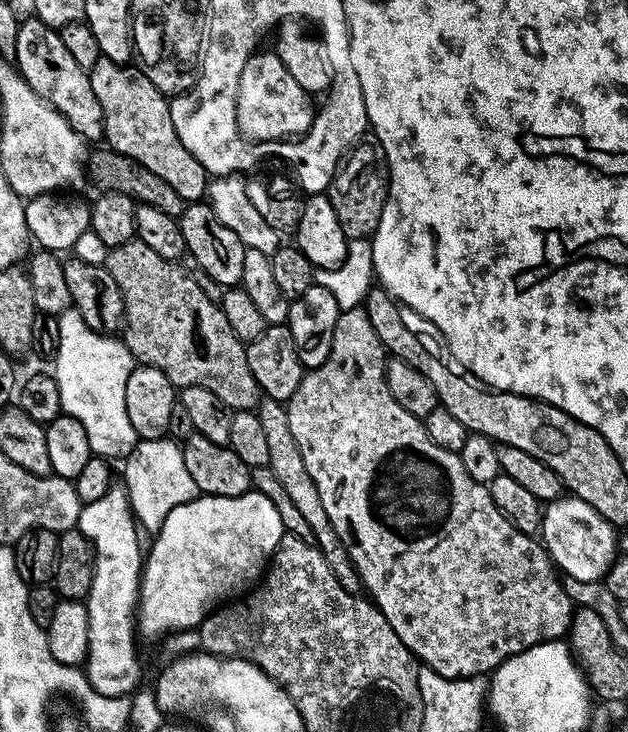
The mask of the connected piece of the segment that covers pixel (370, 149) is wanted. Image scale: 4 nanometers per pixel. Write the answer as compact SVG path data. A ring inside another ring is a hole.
M360 142L345 155L336 170L336 177L326 189L329 202L342 222L342 230L349 240L366 240L375 236L378 222L382 222L382 210L388 201L388 160L379 143L364 144Z

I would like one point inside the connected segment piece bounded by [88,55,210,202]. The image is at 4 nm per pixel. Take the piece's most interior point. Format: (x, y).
(138, 122)

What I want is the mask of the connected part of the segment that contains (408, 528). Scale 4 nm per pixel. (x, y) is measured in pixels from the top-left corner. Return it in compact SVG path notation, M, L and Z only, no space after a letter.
M363 306L351 308L341 312L338 322L334 322L334 342L330 346L330 358L326 358L322 366L305 371L298 390L294 390L292 397L286 401L290 432L298 444L306 469L318 488L318 495L322 498L323 509L330 518L334 533L338 534L350 562L360 576L363 591L386 618L386 622L394 626L394 634L402 638L402 642L417 661L442 678L459 680L461 676L484 676L491 673L503 660L508 660L514 654L522 654L522 650L530 646L567 637L572 627L574 605L566 594L558 569L546 548L537 537L522 534L522 530L515 528L510 518L506 518L506 514L502 514L502 510L494 506L494 498L490 498L488 485L474 482L474 478L466 474L466 466L462 466L457 453L442 450L442 446L434 446L434 442L430 442L430 434L426 434L421 417L410 414L410 410L402 410L402 406L394 402L394 394L390 394L390 386L384 377L385 363L384 347L378 334L374 334L374 326L370 326L366 310Z

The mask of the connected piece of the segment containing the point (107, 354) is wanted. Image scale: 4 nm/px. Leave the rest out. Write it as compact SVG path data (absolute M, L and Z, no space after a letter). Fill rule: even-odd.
M74 307L68 308L57 317L56 324L58 324L59 338L58 356L54 362L52 374L58 382L61 411L65 415L78 418L82 426L85 426L93 456L127 458L140 441L126 412L126 382L135 368L136 361L121 341L108 337L105 333L96 332L92 327L87 326Z

